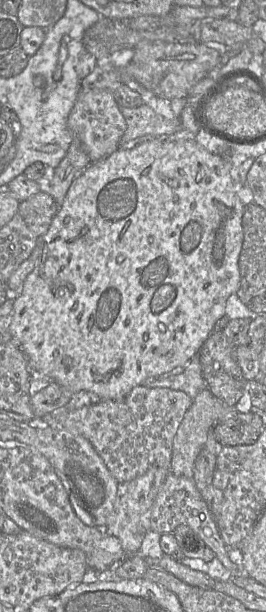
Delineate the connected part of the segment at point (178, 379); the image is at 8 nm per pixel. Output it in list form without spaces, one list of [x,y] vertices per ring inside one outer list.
[[[195,354],[190,361],[180,369],[178,374],[169,372],[157,377],[150,377],[144,381],[147,387],[170,388],[185,392],[194,399],[199,392],[207,388],[202,375],[199,354]]]

